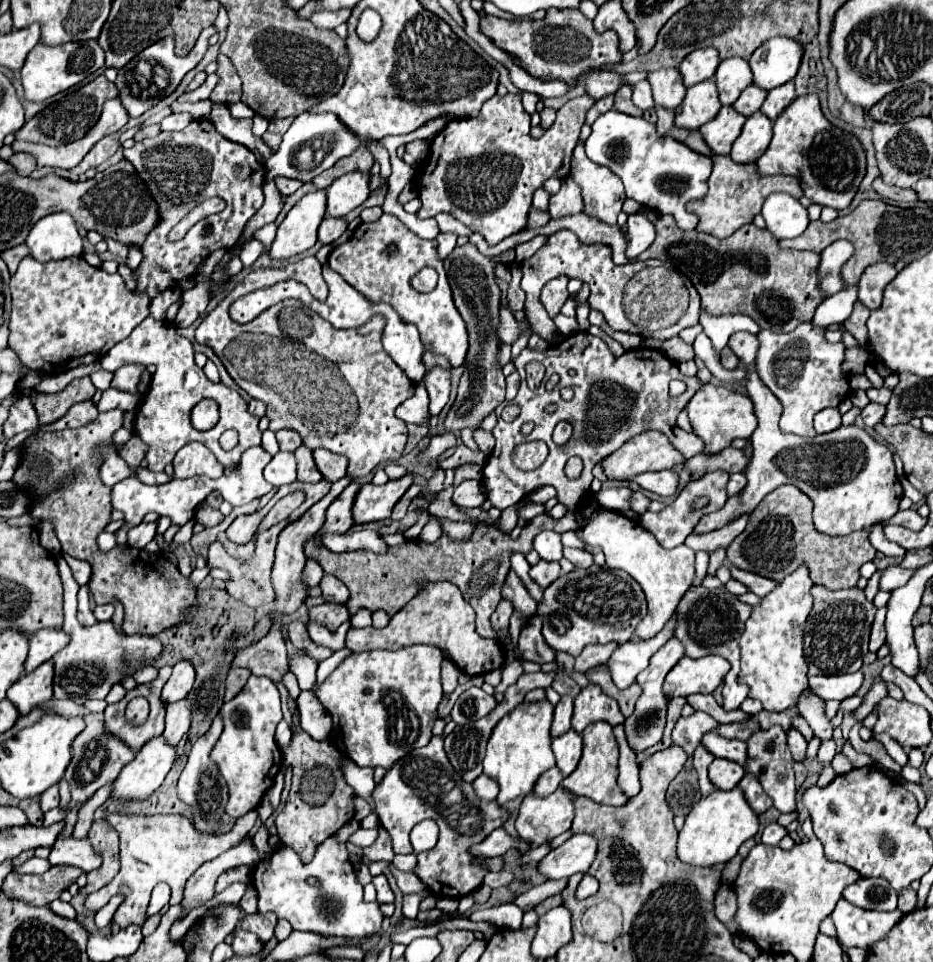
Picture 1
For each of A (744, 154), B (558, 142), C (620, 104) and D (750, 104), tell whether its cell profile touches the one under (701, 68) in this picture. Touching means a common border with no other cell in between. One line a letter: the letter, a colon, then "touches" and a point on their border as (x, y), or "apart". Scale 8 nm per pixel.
A: apart
B: apart
C: apart
D: apart

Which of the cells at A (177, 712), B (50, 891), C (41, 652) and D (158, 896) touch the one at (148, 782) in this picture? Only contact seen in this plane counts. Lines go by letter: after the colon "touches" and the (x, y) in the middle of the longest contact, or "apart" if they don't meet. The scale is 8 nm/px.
A: touches (168, 742)
B: apart
C: apart
D: apart

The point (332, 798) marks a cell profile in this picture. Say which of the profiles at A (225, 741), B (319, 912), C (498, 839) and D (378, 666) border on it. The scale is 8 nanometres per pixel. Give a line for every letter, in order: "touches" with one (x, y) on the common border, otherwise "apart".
A: touches (281, 756)
B: touches (314, 850)
C: apart
D: touches (335, 745)

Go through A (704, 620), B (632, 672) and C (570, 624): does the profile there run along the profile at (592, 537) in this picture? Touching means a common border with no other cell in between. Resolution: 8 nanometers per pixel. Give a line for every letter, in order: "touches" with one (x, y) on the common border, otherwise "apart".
A: touches (681, 598)
B: touches (658, 632)
C: touches (639, 586)

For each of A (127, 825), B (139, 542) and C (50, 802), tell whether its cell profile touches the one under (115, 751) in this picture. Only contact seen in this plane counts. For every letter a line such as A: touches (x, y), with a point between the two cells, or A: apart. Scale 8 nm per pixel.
A: apart
B: apart
C: touches (50, 808)

